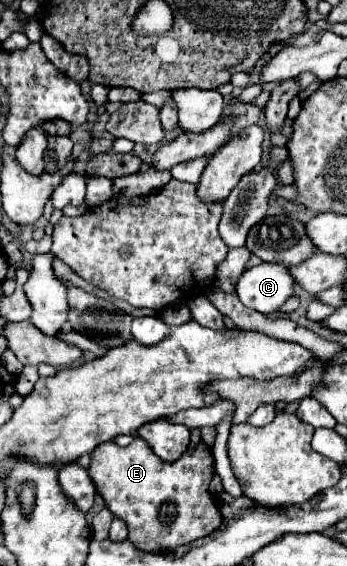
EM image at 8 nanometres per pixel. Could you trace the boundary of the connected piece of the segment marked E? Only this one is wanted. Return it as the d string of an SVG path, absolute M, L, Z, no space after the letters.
M138 436L126 448L116 442L106 442L94 450L88 472L110 512L128 524L128 540L138 544L140 550L174 550L212 534L222 524L220 506L208 490L216 474L214 454L204 440L196 448L188 448L174 462L158 460Z

